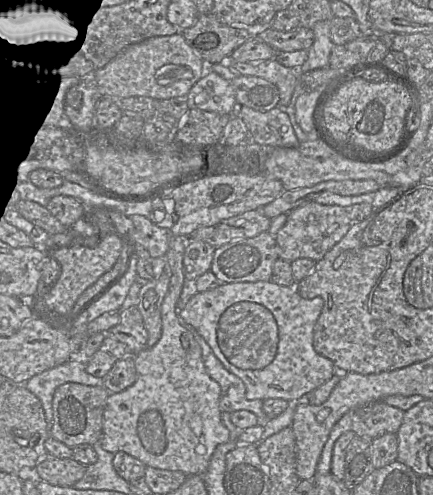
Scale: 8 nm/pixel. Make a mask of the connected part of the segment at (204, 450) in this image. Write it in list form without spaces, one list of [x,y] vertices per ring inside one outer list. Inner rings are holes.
[[[170,233],[169,249],[165,256],[170,268],[170,283],[161,307],[161,338],[154,346],[146,347],[134,355],[136,381],[125,390],[110,393],[107,397],[99,442],[104,450],[111,453],[123,451],[139,459],[146,466],[180,471],[189,476],[203,475],[215,448],[228,442],[231,434],[221,418],[220,385],[207,373],[200,345],[193,334],[181,324],[177,315],[177,303],[186,280],[183,265],[186,238]]]

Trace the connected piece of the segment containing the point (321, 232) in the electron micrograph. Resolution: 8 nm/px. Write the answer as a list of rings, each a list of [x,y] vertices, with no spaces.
[[[315,201],[302,203],[288,213],[285,224],[275,235],[278,256],[288,262],[299,258],[317,262],[346,235],[350,226],[347,210],[343,207]]]

